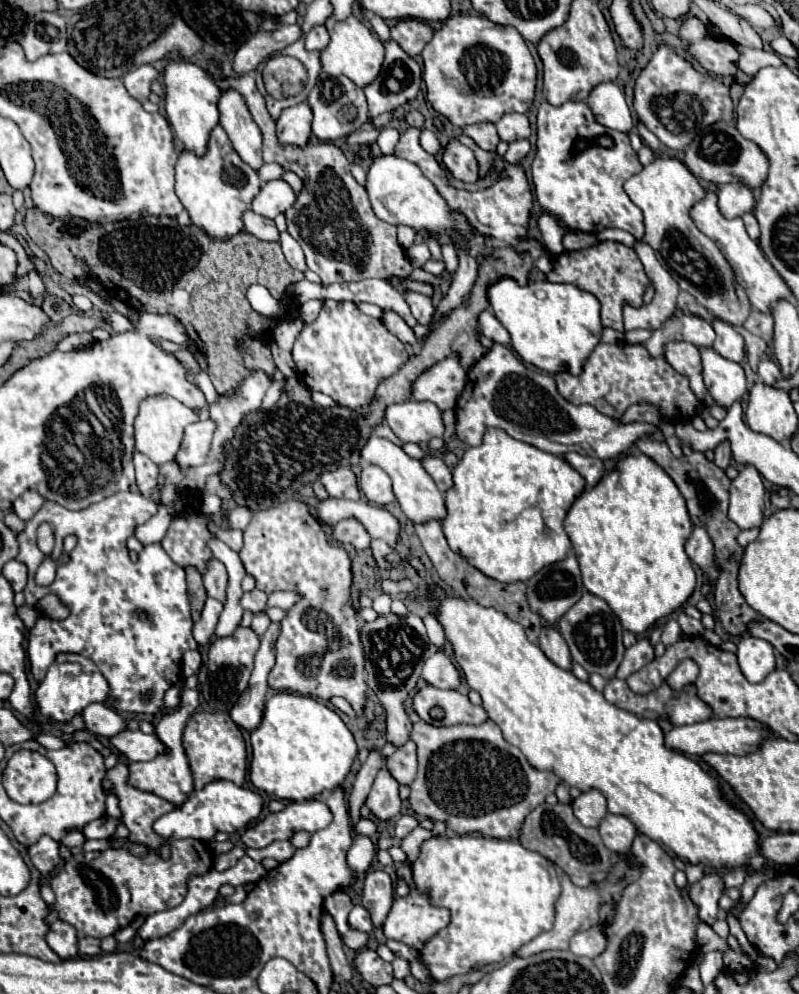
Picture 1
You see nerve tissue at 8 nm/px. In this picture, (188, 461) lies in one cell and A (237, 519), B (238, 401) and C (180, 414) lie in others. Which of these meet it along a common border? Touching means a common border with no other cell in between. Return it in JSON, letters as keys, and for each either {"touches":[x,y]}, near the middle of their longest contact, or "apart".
{"A":"apart","B":{"touches":[212,437]},"C":{"touches":[182,438]}}

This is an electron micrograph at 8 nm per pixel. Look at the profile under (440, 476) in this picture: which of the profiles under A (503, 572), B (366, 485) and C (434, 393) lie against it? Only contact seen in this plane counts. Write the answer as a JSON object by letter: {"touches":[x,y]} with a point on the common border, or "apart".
{"A":{"touches":[452,481]},"B":"apart","C":"apart"}

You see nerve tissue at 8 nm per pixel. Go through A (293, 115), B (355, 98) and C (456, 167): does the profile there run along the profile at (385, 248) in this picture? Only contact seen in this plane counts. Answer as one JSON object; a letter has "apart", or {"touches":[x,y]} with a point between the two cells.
{"A":{"touches":[287,145]},"B":{"touches":[322,141]},"C":"apart"}

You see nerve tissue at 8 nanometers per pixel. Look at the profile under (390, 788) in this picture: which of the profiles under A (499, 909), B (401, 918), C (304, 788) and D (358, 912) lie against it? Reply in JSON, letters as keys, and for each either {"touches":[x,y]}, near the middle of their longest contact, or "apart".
{"A":"apart","B":"apart","C":"apart","D":"apart"}

